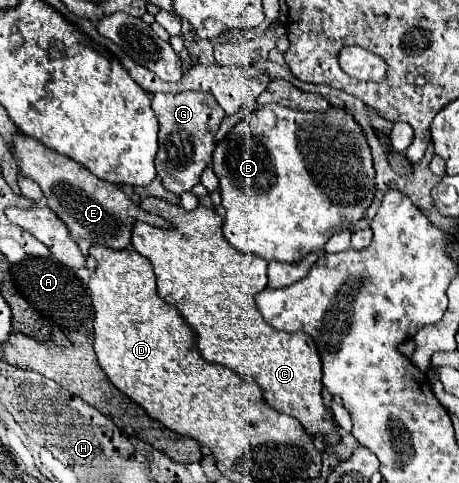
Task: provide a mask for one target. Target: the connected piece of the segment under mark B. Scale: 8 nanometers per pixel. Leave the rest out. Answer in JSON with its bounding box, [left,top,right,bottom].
[212,105,374,263]

